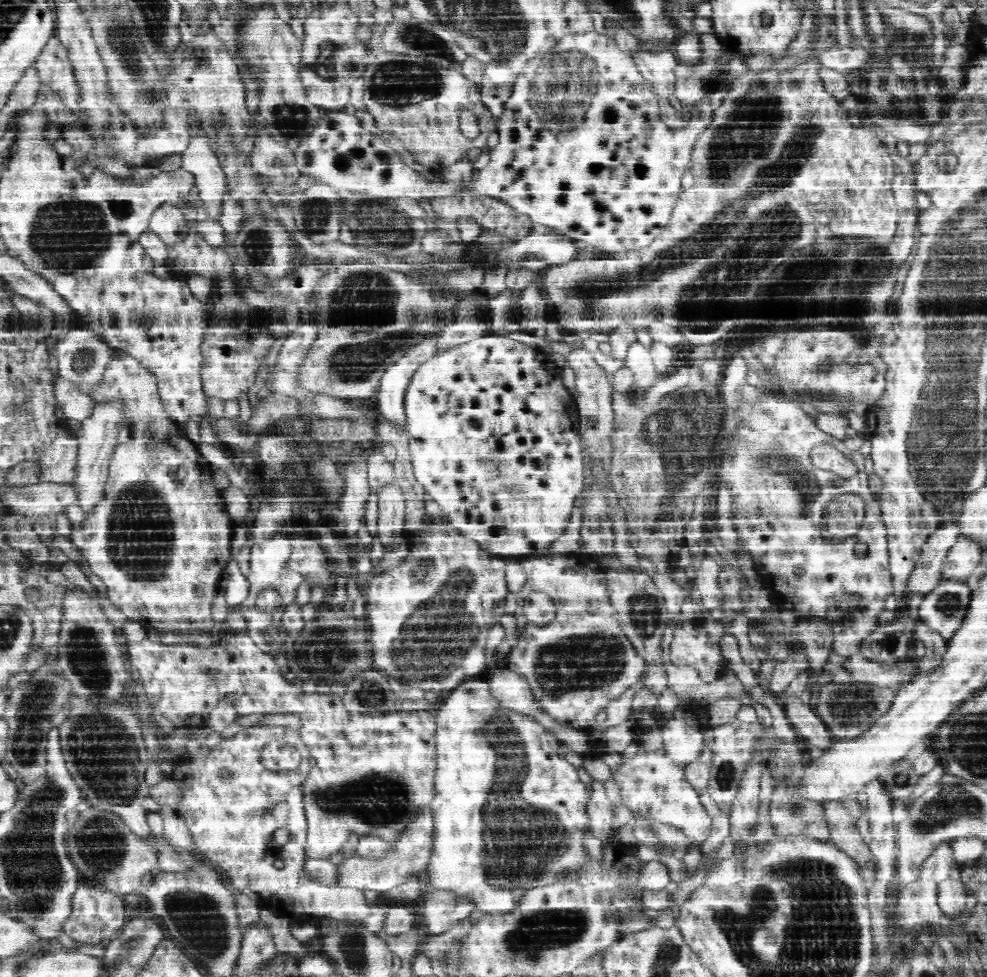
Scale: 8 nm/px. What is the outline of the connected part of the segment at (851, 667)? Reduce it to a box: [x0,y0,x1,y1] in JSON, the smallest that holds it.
[843,653,916,691]

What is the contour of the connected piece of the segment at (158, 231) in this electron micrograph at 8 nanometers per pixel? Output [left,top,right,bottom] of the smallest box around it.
[148,203,192,247]

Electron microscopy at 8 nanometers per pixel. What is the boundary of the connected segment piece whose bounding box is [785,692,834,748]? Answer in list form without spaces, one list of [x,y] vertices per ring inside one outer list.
[[[787,692],[788,698],[786,702],[786,716],[790,718],[790,722],[794,722],[793,726],[798,730],[800,738],[810,738],[808,742],[812,746],[818,746],[818,748],[828,748],[828,744],[831,744],[830,740],[834,738],[828,732],[827,726],[819,720],[816,716],[814,708],[812,706],[804,704],[800,696],[795,692]]]

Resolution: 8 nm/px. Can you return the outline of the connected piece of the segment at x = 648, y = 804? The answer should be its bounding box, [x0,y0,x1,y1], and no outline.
[613,750,712,847]

